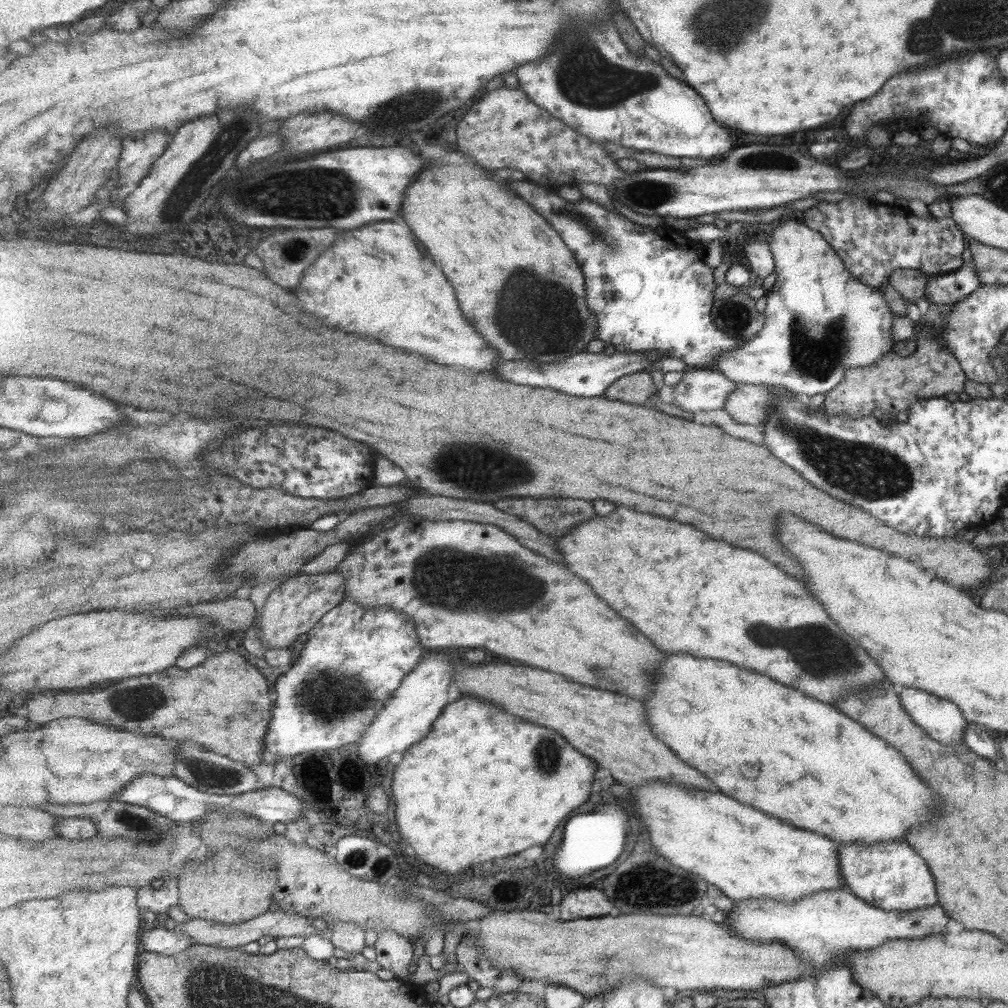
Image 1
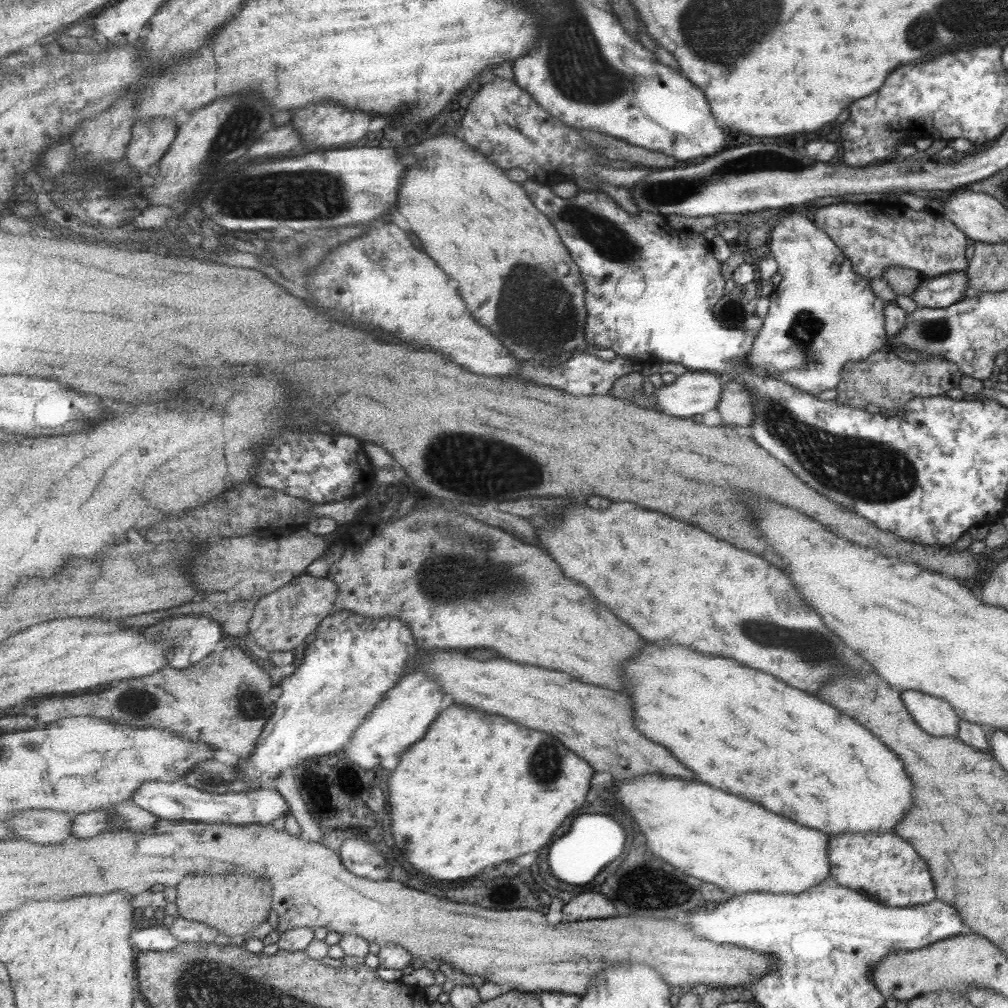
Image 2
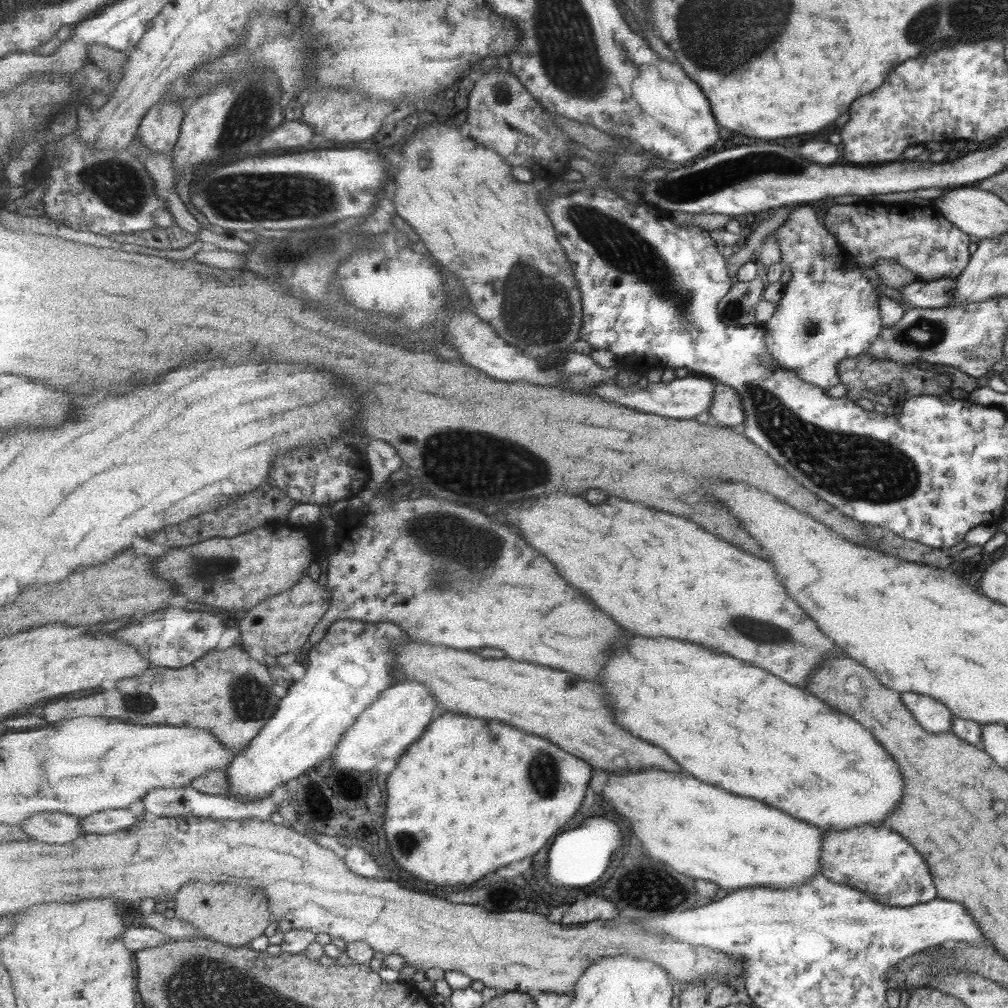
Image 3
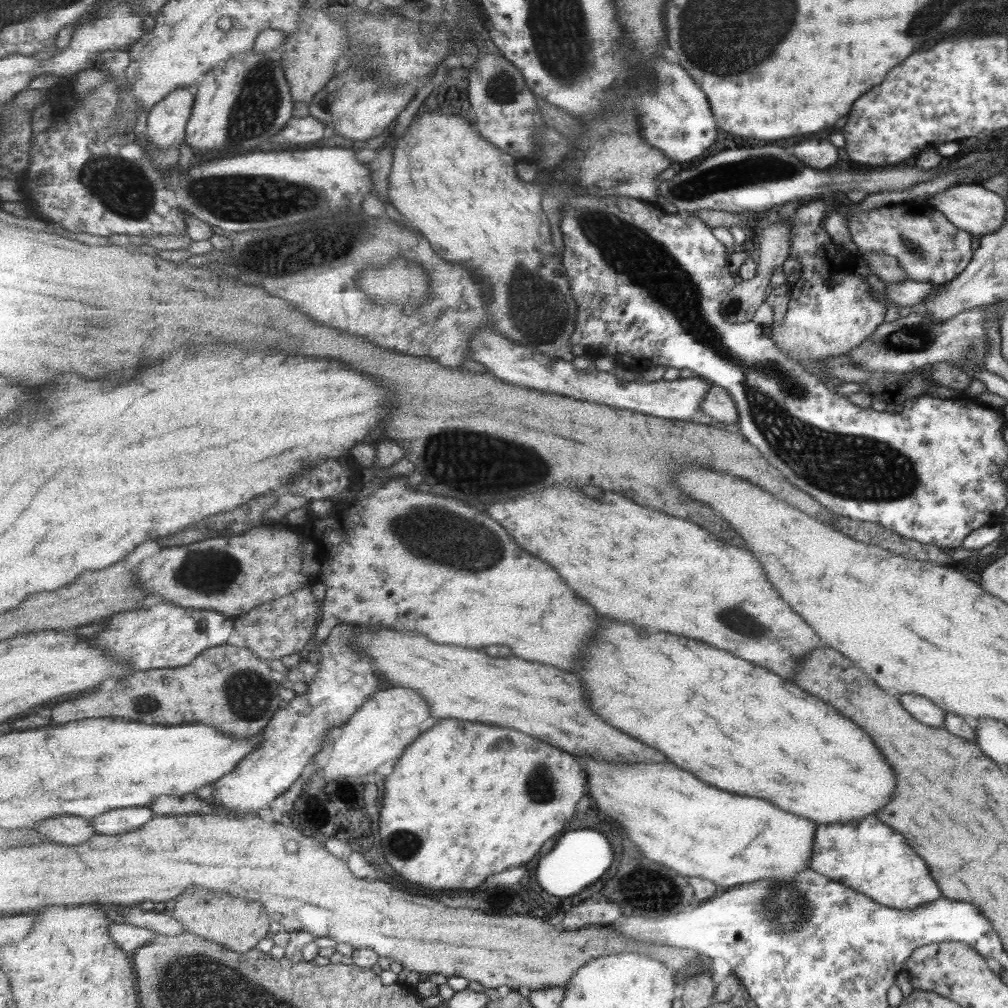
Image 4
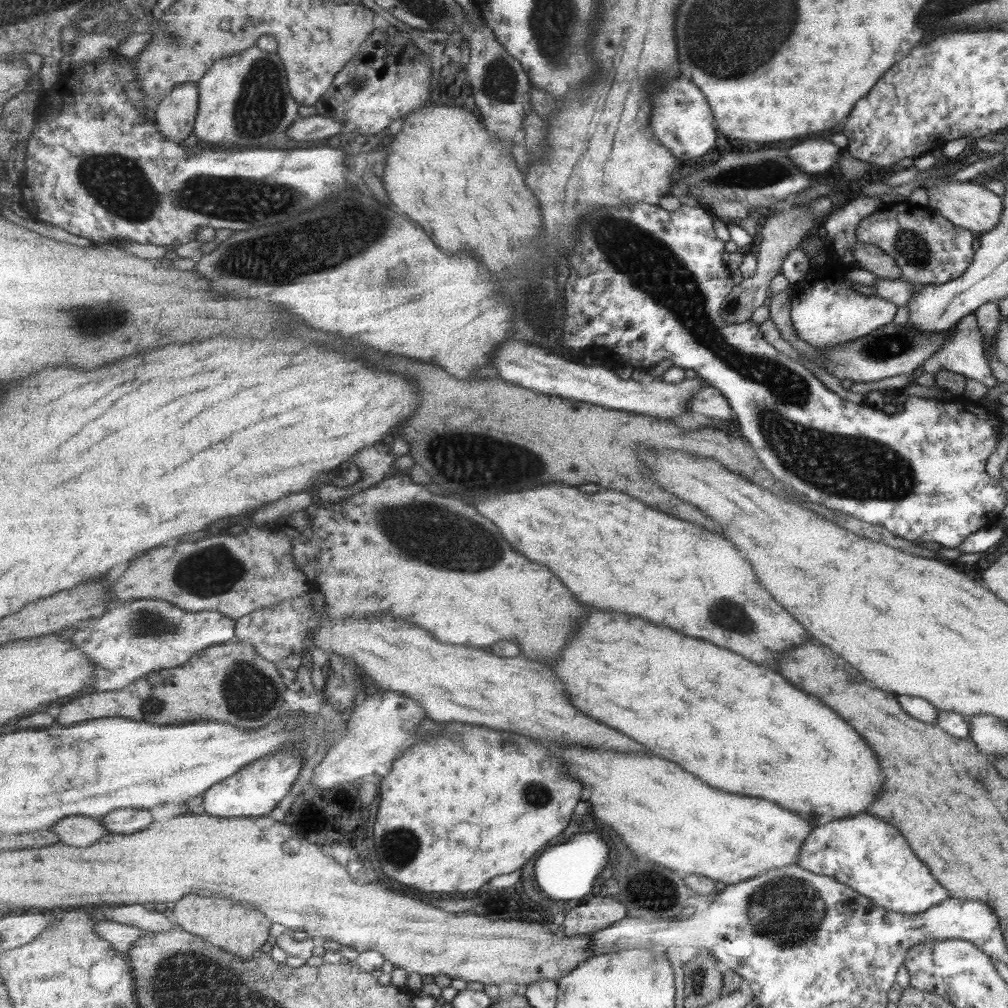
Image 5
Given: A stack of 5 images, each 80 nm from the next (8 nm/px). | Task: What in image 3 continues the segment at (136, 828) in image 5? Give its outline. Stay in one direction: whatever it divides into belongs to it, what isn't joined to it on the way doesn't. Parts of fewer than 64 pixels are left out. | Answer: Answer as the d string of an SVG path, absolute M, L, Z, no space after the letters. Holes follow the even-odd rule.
M140 806L125 809L107 809L90 814L80 819L82 830L89 834L111 834L128 829L138 822L138 818L146 811Z

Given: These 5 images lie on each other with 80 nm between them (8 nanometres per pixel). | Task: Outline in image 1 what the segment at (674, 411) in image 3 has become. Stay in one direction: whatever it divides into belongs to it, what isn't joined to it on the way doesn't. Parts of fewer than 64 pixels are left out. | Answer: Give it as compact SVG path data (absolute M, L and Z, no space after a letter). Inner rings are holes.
M716 368L696 369L683 372L682 380L673 387L673 398L689 412L723 410L738 385Z

